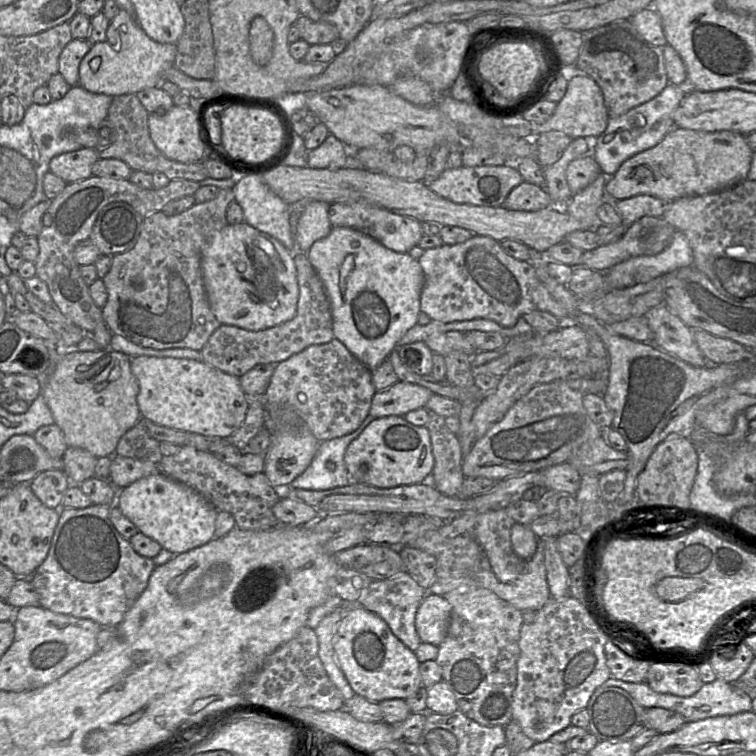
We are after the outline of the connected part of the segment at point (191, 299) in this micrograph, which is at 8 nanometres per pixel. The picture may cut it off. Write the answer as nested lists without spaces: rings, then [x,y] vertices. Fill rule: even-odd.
[[[220,189],[216,198],[195,203],[180,214],[167,216],[163,211],[157,211],[144,217],[136,244],[130,250],[112,256],[111,268],[102,279],[108,293],[102,315],[112,334],[156,350],[190,348],[200,351],[203,348],[221,323],[213,314],[205,291],[202,251],[210,237],[228,224],[226,210],[234,200],[233,189]]]

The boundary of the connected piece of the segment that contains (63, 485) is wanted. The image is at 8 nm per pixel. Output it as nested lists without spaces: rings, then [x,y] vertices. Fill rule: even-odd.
[[[61,470],[43,471],[29,482],[35,496],[52,509],[62,507],[63,495],[70,485],[70,480]]]

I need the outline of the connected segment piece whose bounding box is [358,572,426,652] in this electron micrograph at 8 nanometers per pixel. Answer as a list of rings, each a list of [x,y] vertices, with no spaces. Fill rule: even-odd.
[[[403,572],[387,580],[371,581],[358,605],[382,618],[393,634],[411,651],[415,652],[421,644],[415,629],[415,616],[425,596],[426,590],[408,573]]]

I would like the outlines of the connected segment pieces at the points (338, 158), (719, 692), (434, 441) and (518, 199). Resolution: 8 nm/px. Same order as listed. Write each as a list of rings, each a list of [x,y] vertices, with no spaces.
[[[329,134],[325,141],[308,152],[308,168],[339,169],[347,165],[348,148],[337,137]]]
[[[610,677],[603,685],[618,687],[633,697],[640,706],[648,708],[664,708],[681,714],[686,722],[703,720],[716,716],[728,716],[741,712],[752,711],[752,698],[746,692],[739,689],[735,683],[727,683],[716,679],[712,683],[704,684],[701,689],[690,697],[679,697],[671,694],[662,694],[653,691],[646,682],[631,683]]]
[[[428,411],[426,428],[430,434],[434,466],[429,482],[443,495],[458,497],[464,481],[459,440],[445,424],[445,418]]]
[[[522,181],[506,197],[503,206],[509,210],[537,211],[553,205],[547,191],[534,184]]]

